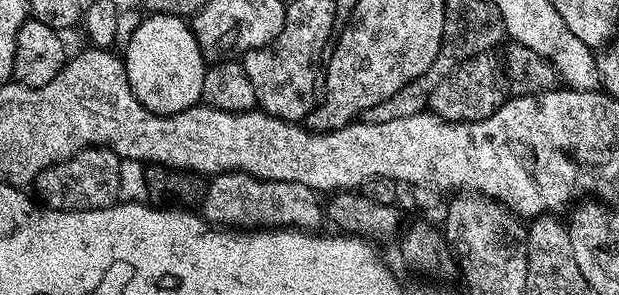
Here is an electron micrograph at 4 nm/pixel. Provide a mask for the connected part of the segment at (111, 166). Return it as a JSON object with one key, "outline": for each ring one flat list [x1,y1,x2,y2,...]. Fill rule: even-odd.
{"outline":[[88,147,86,151,78,151,73,157,55,163,36,177,33,187,39,190,38,198,46,206,58,211,92,211,112,206,119,199,119,156,106,147]]}

